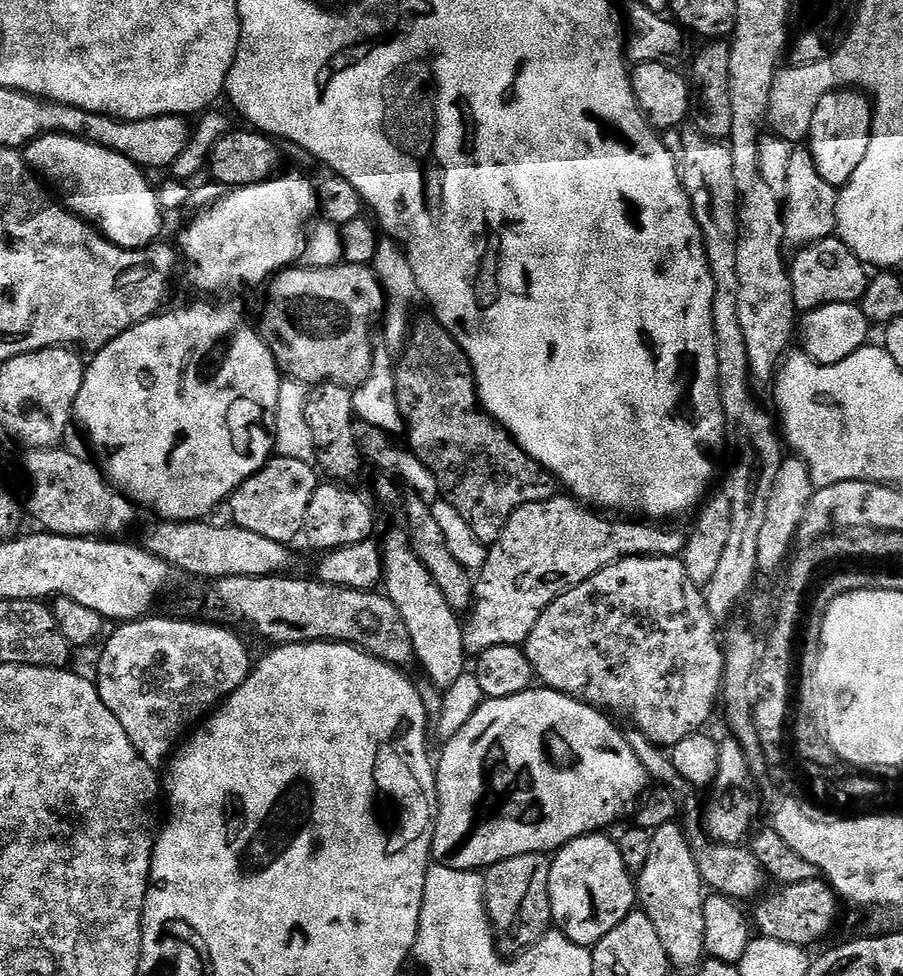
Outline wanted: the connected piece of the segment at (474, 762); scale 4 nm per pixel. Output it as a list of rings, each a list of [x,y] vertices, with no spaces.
[[[533,686],[528,691],[514,694],[510,698],[485,699],[474,714],[474,718],[470,718],[470,722],[466,722],[466,726],[462,726],[462,730],[458,730],[458,734],[454,734],[454,738],[446,741],[443,745],[444,753],[438,756],[438,763],[435,765],[438,807],[436,809],[436,829],[432,835],[432,860],[450,870],[462,870],[463,872],[487,870],[498,862],[526,854],[535,852],[552,854],[572,840],[577,840],[579,836],[590,836],[601,830],[608,830],[608,827],[636,799],[637,803],[645,795],[650,784],[650,777],[642,766],[642,762],[638,762],[638,754],[634,754],[634,750],[629,746],[627,735],[623,731],[620,733],[604,716],[607,715],[591,704],[584,704],[572,696],[543,686]]]

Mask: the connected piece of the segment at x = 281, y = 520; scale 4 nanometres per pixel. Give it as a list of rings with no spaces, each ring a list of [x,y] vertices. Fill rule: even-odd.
[[[276,456],[263,464],[250,478],[246,478],[242,486],[233,490],[226,508],[232,511],[236,519],[233,520],[235,527],[262,534],[262,538],[271,538],[279,544],[291,545],[292,540],[301,539],[306,510],[310,510],[310,498],[314,498],[314,490],[321,482],[312,464],[298,462],[298,458]]]

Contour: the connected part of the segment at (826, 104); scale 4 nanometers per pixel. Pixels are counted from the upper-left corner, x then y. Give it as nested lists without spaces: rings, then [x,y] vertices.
[[[850,88],[826,94],[814,110],[806,147],[818,166],[818,174],[838,190],[854,178],[854,170],[866,158],[866,146],[872,137],[872,101],[865,93]]]

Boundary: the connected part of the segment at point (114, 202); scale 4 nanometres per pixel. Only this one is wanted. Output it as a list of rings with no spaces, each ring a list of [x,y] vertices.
[[[55,132],[31,140],[22,155],[28,167],[55,193],[59,203],[91,224],[111,244],[123,248],[147,248],[161,239],[160,227],[164,220],[160,217],[160,200],[148,185],[144,177],[147,175],[122,154],[106,150],[101,144]]]

